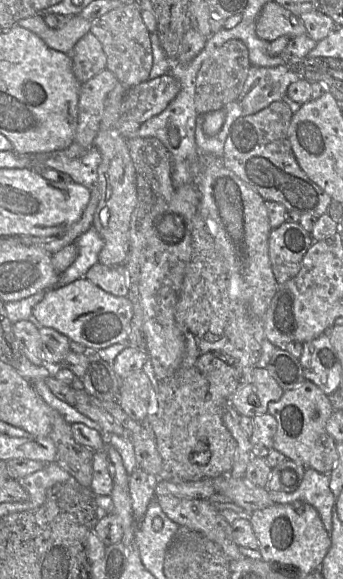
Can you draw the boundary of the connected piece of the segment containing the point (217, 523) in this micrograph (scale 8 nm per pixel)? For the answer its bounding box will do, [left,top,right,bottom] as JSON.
[155,495,245,560]

